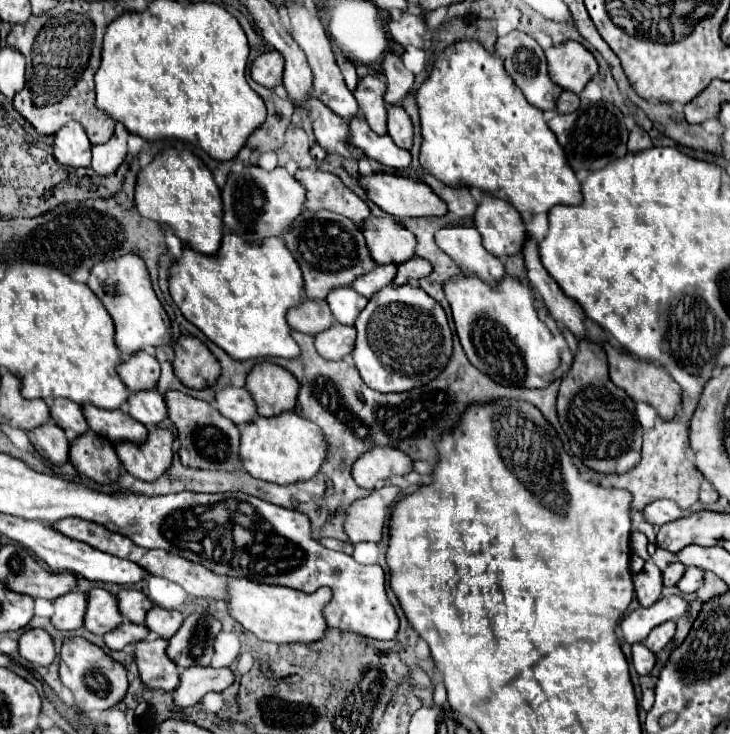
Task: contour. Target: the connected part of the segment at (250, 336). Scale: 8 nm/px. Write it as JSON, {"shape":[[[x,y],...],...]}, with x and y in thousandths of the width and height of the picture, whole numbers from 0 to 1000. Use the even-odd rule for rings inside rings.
{"shape":[[[307,320],[296,347],[277,347],[252,337],[249,353],[233,366],[233,402],[249,429],[323,492],[411,486],[392,426],[414,416],[416,380],[411,361],[384,323],[345,334],[332,323]]]}

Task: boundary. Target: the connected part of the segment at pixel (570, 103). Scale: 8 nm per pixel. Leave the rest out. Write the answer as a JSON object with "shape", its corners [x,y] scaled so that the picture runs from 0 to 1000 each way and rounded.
{"shape":[[[770,124],[770,129],[762,138],[762,151],[770,154],[770,157],[773,154],[784,154],[784,151],[792,149],[792,143],[795,143],[792,129],[786,129],[784,124]]]}

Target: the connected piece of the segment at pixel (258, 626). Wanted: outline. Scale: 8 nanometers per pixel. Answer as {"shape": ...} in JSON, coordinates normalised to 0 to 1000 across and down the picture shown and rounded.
{"shape":[[[315,789],[312,794],[312,830],[315,838],[353,871],[370,873],[378,879],[425,879],[444,871],[449,849],[444,841],[444,827],[455,816],[452,800],[438,800],[433,808],[414,808],[408,802],[384,800],[384,797],[359,797],[340,789]]]}

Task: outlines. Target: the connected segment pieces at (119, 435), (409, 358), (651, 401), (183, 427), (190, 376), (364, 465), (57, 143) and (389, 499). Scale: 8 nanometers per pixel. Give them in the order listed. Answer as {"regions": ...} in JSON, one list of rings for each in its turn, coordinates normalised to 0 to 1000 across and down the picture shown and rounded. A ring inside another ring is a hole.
{"regions":[[[[115,552],[112,557],[123,584],[153,604],[178,601],[192,606],[203,595],[203,584],[195,576],[184,574],[170,560],[145,560],[145,557],[132,557],[126,552]]],[[[573,386],[526,391],[507,410],[482,391],[460,391],[449,402],[449,416],[463,440],[488,440],[490,459],[482,486],[499,522],[512,533],[553,535],[586,525],[608,505],[619,486],[619,451],[611,424]]],[[[833,467],[827,470],[830,484],[833,484],[833,495],[836,495],[836,516],[844,527],[855,530],[860,535],[863,544],[868,546],[882,546],[890,554],[899,557],[899,563],[910,571],[918,574],[926,568],[929,557],[932,557],[932,546],[934,546],[934,530],[932,525],[915,511],[915,505],[910,500],[901,500],[896,495],[885,495],[885,492],[874,492],[866,484],[849,484],[841,473],[836,473]]],[[[233,533],[227,541],[233,571],[244,584],[244,598],[249,604],[244,620],[255,636],[282,639],[282,642],[304,642],[304,644],[326,644],[332,642],[329,625],[329,587],[321,574],[304,568],[299,557],[288,549],[258,541],[247,533]]],[[[249,459],[238,470],[238,508],[260,530],[279,530],[296,525],[301,514],[301,495],[290,478],[268,459]]],[[[515,609],[499,617],[482,636],[485,655],[499,666],[515,666],[518,658],[529,658],[537,647],[559,647],[564,642],[564,625],[540,609]]],[[[93,168],[74,184],[74,214],[90,228],[123,228],[123,192],[110,168]]],[[[526,661],[507,672],[507,677],[490,680],[488,688],[479,688],[474,696],[471,721],[479,732],[479,737],[496,740],[496,737],[512,737],[518,740],[523,734],[523,721],[532,704],[532,693],[545,683],[548,666],[542,661]]]]}

